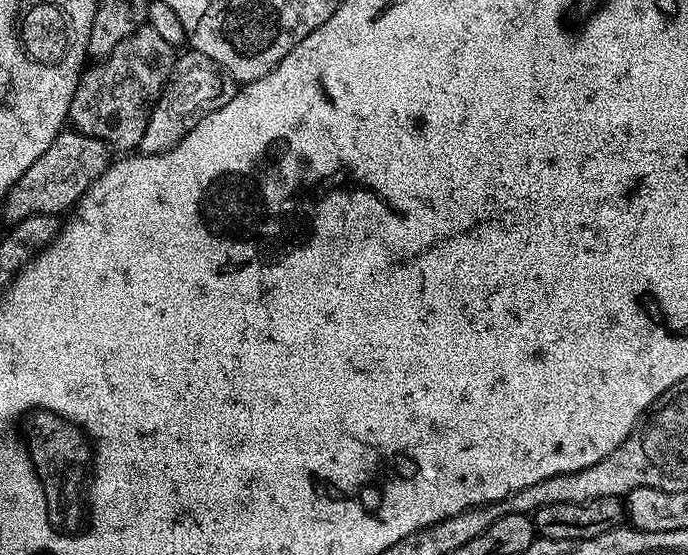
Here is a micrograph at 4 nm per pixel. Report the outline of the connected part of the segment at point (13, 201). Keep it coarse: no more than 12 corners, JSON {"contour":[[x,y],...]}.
{"contour":[[61,130],[2,201],[9,221],[67,213],[108,168],[98,138]]}

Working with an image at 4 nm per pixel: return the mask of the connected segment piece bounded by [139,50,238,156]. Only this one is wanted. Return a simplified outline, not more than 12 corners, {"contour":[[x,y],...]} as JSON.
{"contour":[[179,53],[139,151],[170,150],[234,98],[214,58]]}

